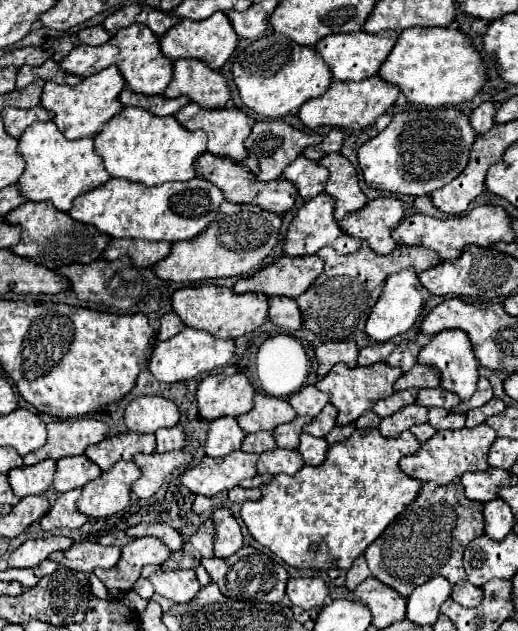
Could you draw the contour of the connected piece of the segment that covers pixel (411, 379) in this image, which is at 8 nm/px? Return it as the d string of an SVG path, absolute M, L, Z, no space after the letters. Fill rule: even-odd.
M414 365L410 371L402 373L402 377L394 383L394 391L404 391L404 389L412 389L412 387L438 387L440 385L440 377L436 369L424 367L424 365Z

